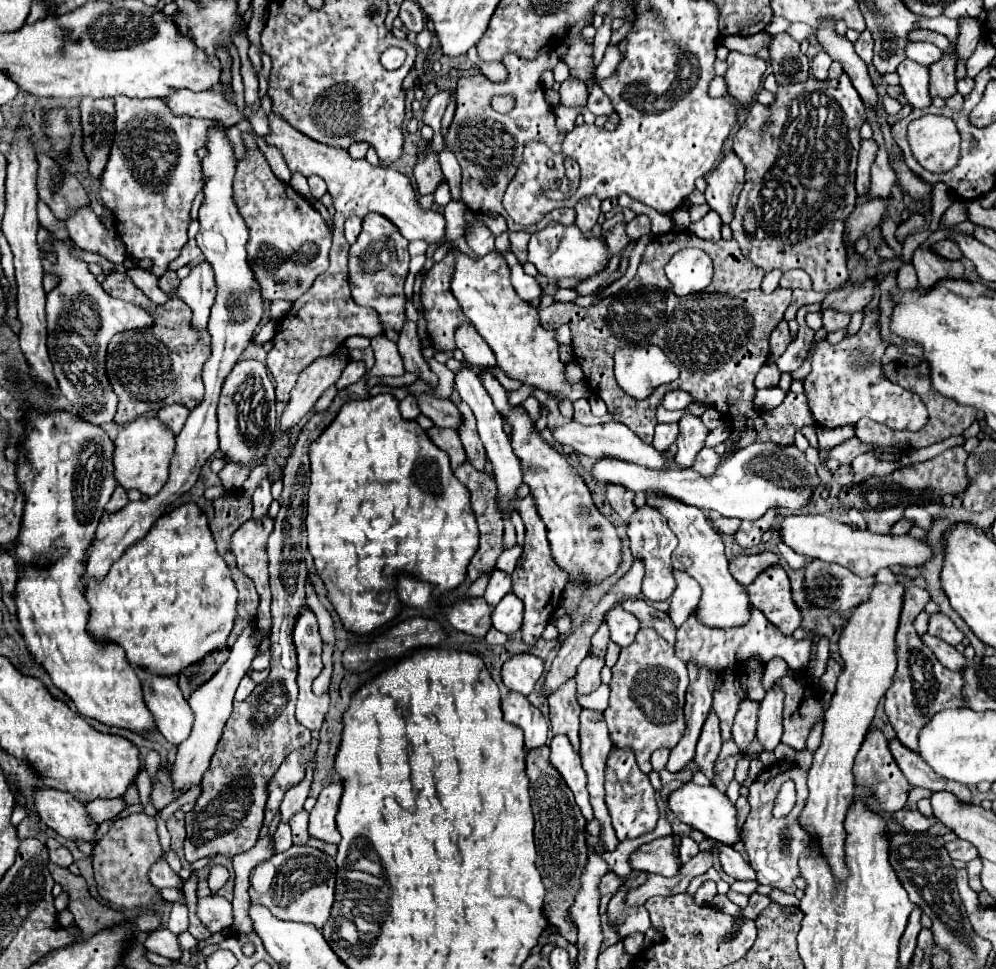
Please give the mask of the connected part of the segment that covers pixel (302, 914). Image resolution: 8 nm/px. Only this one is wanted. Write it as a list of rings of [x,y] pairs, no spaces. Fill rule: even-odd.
[[[292,845],[288,851],[278,853],[250,873],[250,899],[262,903],[272,911],[274,917],[284,921],[302,921],[312,923],[322,929],[332,911],[334,903],[334,885],[336,885],[336,863],[334,857],[316,849],[316,847],[298,847]]]

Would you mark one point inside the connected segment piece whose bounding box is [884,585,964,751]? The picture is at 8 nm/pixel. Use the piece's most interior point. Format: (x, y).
(921, 686)

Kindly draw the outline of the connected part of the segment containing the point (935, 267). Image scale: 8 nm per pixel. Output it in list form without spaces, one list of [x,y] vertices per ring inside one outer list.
[[[918,247],[912,255],[912,265],[918,273],[918,285],[922,289],[928,289],[940,277],[962,277],[964,271],[960,261],[950,261],[946,257],[940,257],[930,247]]]

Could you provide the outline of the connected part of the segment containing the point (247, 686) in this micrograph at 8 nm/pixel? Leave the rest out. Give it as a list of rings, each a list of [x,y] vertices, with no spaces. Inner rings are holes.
[[[244,675],[244,679],[240,681],[240,685],[238,685],[238,689],[236,689],[236,701],[244,701],[250,693],[252,693],[252,689],[256,687],[256,683],[248,677],[248,675]]]

